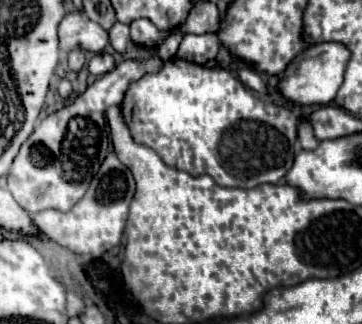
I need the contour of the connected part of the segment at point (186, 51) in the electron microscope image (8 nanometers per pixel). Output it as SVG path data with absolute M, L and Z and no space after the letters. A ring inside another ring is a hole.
M184 34L178 50L178 58L190 60L194 64L206 64L216 58L220 40L216 34Z

